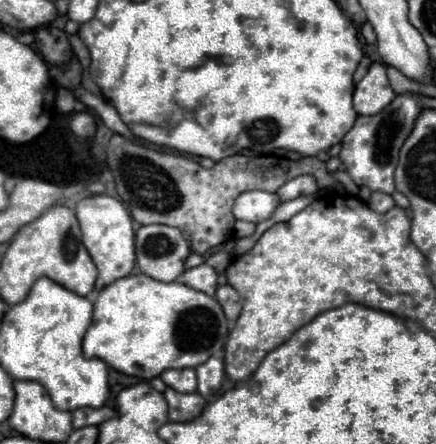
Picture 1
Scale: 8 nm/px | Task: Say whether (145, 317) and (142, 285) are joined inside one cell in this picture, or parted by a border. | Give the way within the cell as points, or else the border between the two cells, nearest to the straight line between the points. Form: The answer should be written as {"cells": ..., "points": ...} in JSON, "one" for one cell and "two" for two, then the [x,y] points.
{"cells":"one","points":[[151,300]]}

